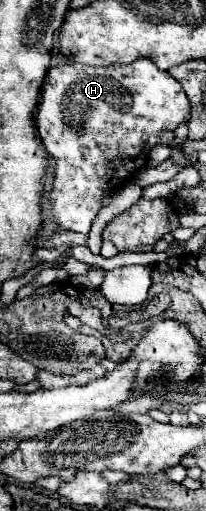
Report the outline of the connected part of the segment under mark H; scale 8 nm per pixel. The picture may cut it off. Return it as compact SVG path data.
M139 58L133 64L117 64L117 66L107 66L107 68L105 66L85 66L85 64L63 64L63 66L51 68L49 74L47 74L47 80L43 84L43 100L41 100L41 106L39 106L37 130L39 130L39 136L41 136L47 152L51 154L51 158L55 162L55 180L53 180L53 190L49 194L53 220L61 228L65 228L65 230L89 234L91 224L93 224L93 220L97 218L97 214L101 210L101 198L105 194L121 188L120 185L123 185L123 180L127 180L131 174L135 174L133 170L145 166L145 162L147 162L145 154L149 154L151 146L159 144L159 132L163 132L163 130L175 130L181 122L187 122L187 120L189 120L189 100L187 100L181 84L169 72L157 68L157 64L153 60L149 60L149 58Z

